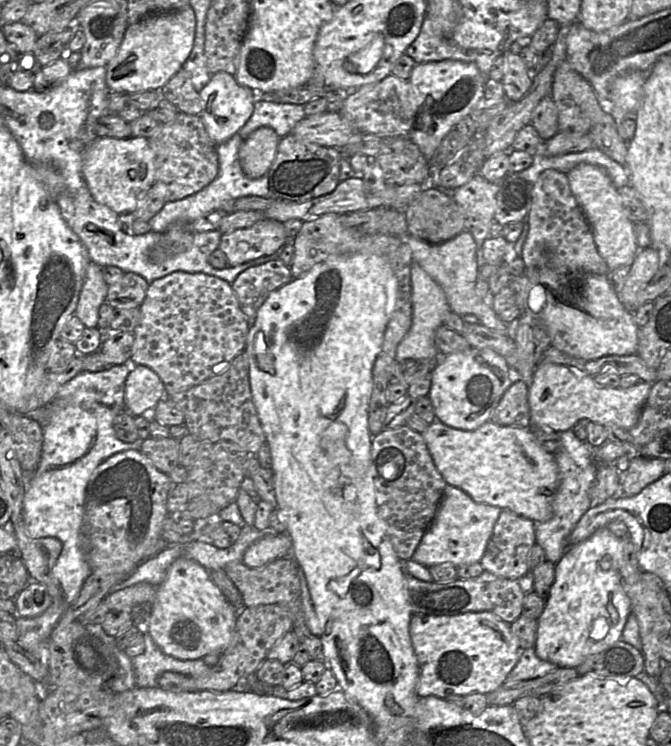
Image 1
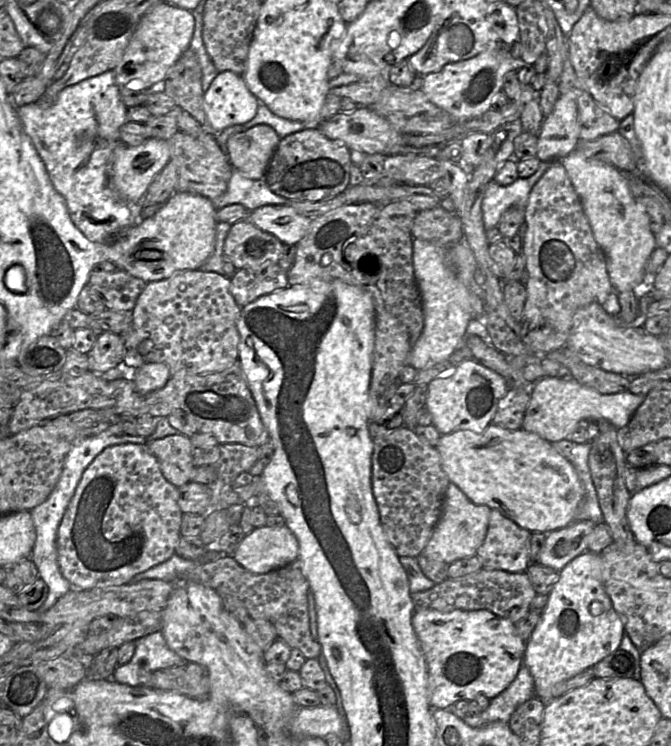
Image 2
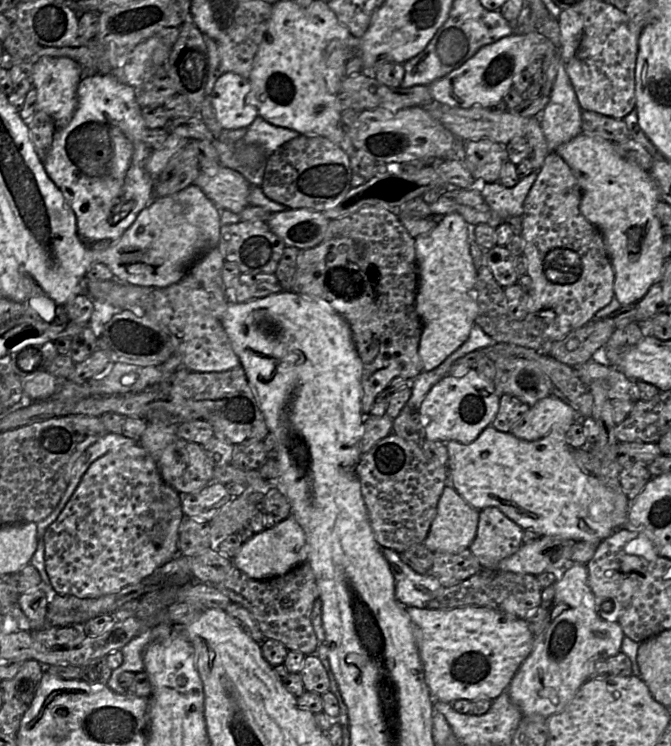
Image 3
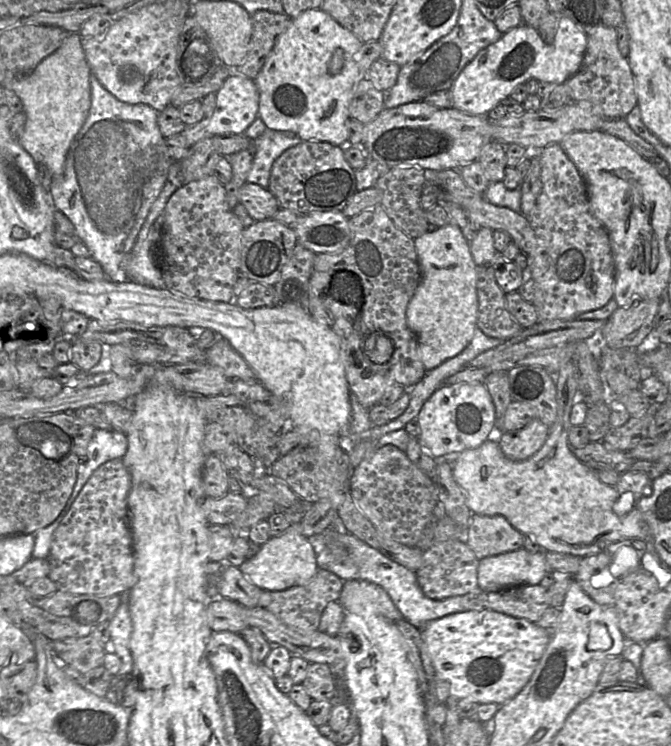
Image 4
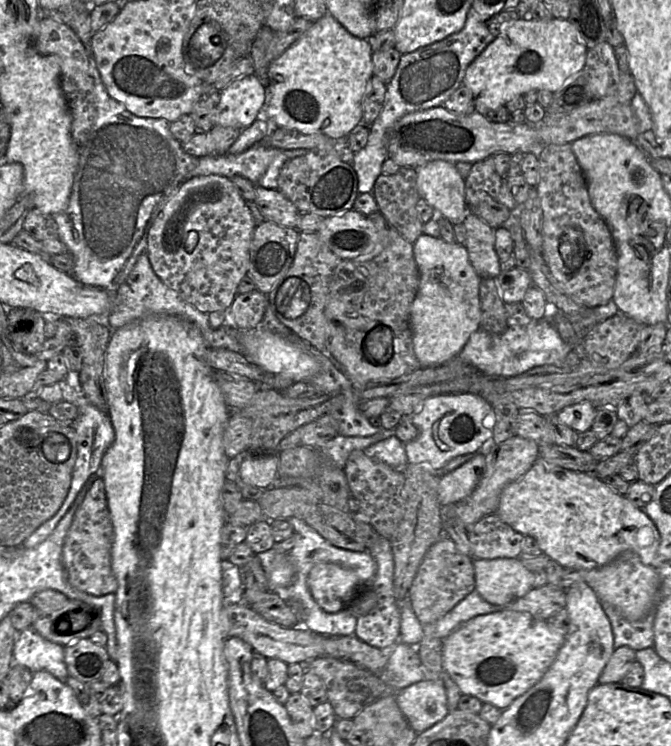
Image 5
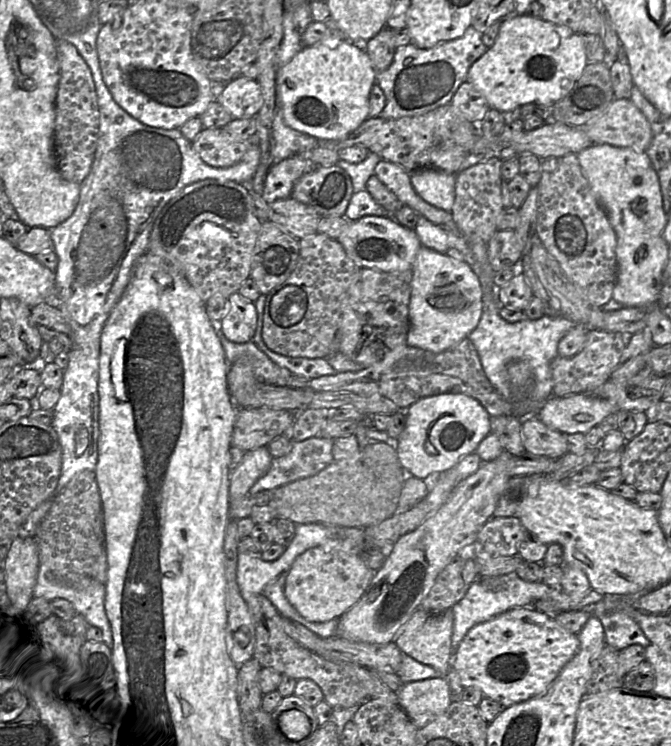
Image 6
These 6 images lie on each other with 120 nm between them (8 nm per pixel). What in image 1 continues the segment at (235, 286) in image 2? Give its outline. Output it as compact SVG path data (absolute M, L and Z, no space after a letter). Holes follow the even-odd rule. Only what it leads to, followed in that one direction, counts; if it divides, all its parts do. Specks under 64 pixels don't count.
M280 259L252 266L237 276L231 286L250 325L270 293L292 279L290 266Z

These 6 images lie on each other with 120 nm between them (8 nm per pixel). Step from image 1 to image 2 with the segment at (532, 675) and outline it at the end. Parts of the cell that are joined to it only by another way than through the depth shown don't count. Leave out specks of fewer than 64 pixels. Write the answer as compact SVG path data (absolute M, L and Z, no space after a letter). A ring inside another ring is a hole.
M522 665L515 679L503 692L490 700L484 712L477 715L466 715L453 709L452 705L447 709L462 718L467 725L477 728L498 721L508 723L515 709L534 696L533 677L529 669Z

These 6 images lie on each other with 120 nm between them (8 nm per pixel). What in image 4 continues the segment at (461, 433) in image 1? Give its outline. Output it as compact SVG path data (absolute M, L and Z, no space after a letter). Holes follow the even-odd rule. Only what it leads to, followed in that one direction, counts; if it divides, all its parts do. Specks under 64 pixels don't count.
M572 360L560 367L555 384L558 404L557 417L550 427L547 440L534 455L522 461L511 460L503 454L498 442L487 439L477 448L459 453L455 462L450 464L453 477L464 494L471 516L472 514L501 515L523 535L532 536L542 550L572 554L582 558L597 554L620 541L652 542L651 529L640 510L633 506L626 514L617 515L613 510L614 504L619 498L616 487L600 481L592 469L575 457L573 449L568 443L568 433L572 426L570 413L578 391L578 372Z

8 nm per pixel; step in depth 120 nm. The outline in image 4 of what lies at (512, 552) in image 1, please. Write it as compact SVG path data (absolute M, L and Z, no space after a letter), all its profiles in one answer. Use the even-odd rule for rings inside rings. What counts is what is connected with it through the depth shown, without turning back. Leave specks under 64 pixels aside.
M472 514L466 543L478 560L523 547L524 535L501 516Z

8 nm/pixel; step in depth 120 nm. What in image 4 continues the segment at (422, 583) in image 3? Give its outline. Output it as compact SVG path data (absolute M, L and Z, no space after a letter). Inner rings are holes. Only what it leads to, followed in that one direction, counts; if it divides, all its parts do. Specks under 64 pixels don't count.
M328 530L322 534L309 537L309 540L314 546L319 569L328 570L343 581L366 580L379 585L402 613L404 619L418 629L421 629L429 621L449 614L467 611L466 595L443 600L433 600L426 597L417 582L415 571L394 562L350 533Z

